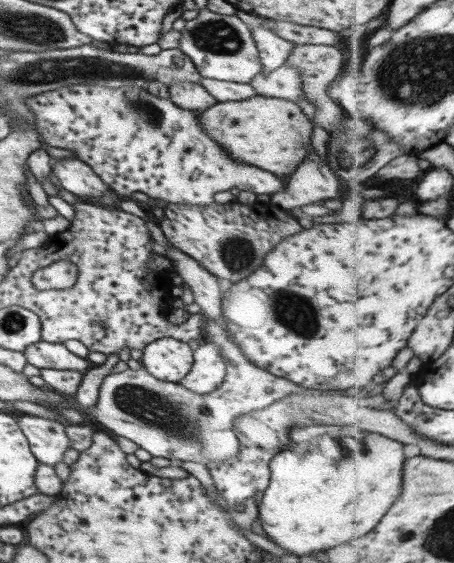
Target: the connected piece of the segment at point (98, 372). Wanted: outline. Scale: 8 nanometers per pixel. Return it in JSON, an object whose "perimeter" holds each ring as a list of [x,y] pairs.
{"perimeter":[[[111,353],[102,364],[90,368],[82,374],[82,378],[74,393],[75,401],[80,405],[79,407],[83,409],[93,407],[92,405],[97,399],[103,378],[110,374],[109,371],[111,371],[111,367],[113,367],[117,361],[118,354]]]}

